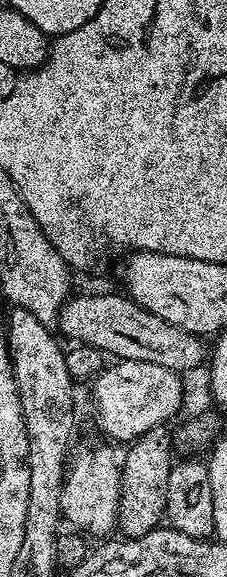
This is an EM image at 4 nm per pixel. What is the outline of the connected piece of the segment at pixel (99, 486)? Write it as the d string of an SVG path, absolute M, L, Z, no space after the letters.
M98 445L95 449L82 449L75 457L73 454L69 458L62 482L61 516L65 520L67 517L74 524L71 526L75 530L91 538L94 536L95 539L102 539L113 534L118 523L122 470L119 458L114 458L113 451L109 449L111 446L106 445Z

